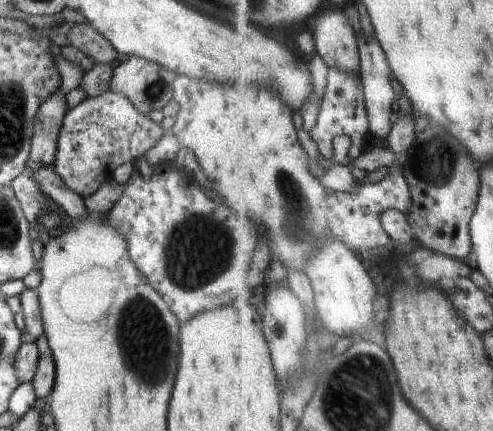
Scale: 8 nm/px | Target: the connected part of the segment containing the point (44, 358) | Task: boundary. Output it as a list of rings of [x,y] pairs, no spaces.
[[[45,333],[36,340],[37,349],[39,351],[39,361],[37,361],[37,371],[33,376],[33,391],[40,402],[49,399],[53,389],[53,377],[55,377],[55,365],[53,357],[51,357],[51,349],[45,339]]]

